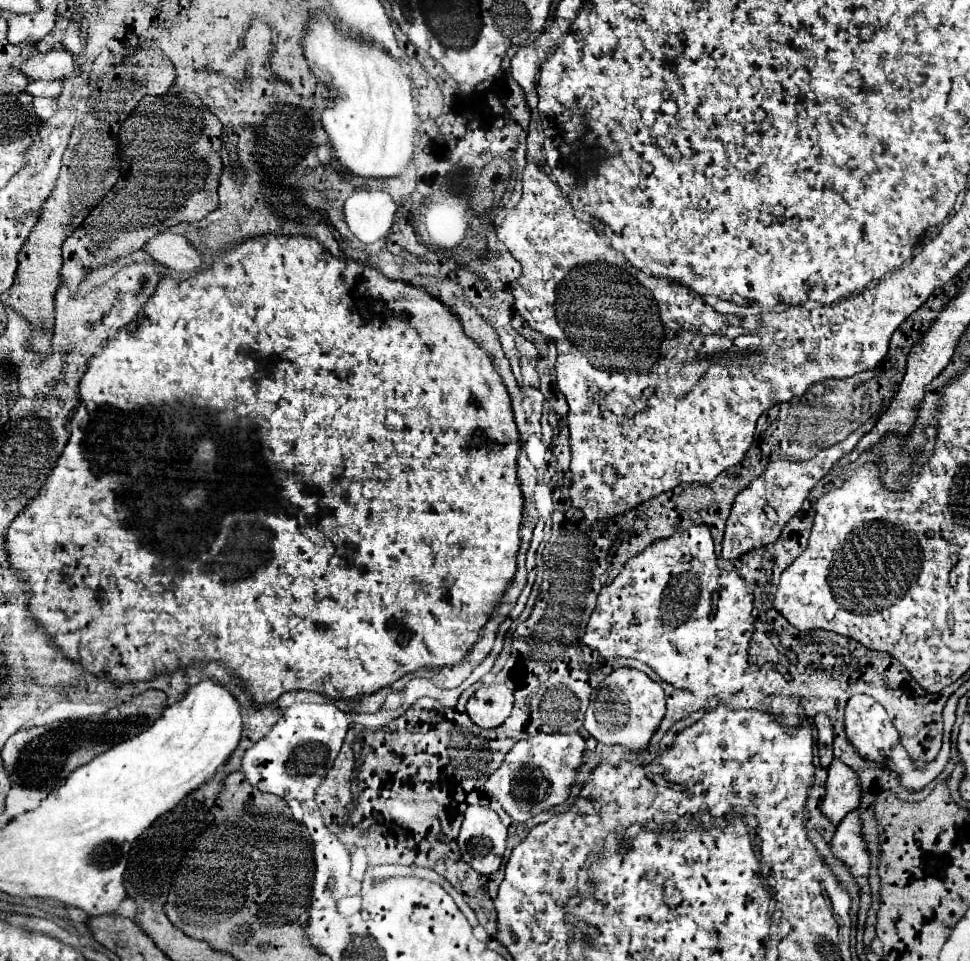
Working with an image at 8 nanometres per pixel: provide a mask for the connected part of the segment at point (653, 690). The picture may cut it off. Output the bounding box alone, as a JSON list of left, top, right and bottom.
[584,667,666,749]

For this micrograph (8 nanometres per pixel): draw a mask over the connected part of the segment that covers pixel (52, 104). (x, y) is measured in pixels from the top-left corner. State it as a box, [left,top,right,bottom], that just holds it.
[34,99,56,121]

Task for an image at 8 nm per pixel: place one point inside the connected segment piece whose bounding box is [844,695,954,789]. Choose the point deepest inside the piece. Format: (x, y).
(869, 729)

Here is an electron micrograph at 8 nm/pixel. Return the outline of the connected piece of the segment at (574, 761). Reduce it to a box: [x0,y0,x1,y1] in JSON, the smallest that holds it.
[488,733,586,821]

